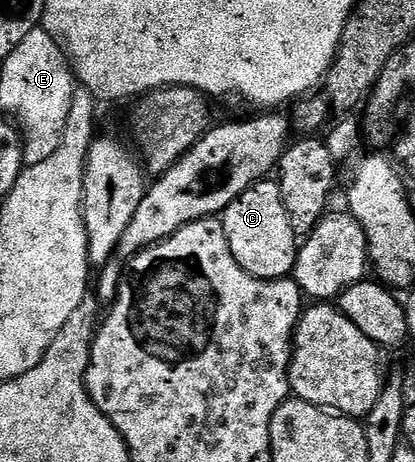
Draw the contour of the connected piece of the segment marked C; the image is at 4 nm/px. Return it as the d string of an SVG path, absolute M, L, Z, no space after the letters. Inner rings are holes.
M265 179L242 191L224 208L222 220L226 243L230 243L230 251L242 271L263 281L283 281L295 270L298 238L294 227L290 227L282 191L275 180Z

